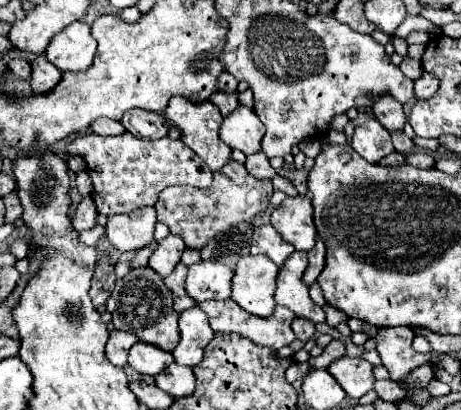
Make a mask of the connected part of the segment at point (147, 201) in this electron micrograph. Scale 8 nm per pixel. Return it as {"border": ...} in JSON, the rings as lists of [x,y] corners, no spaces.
{"border":[[[124,132],[112,138],[76,138],[70,142],[68,152],[86,160],[86,172],[94,182],[92,198],[98,214],[104,216],[154,206],[158,194],[166,186],[190,184],[208,188],[212,184],[210,168],[206,168],[206,164],[186,144],[182,144],[182,140],[172,140],[168,136],[160,140],[140,140],[130,132]]]}

